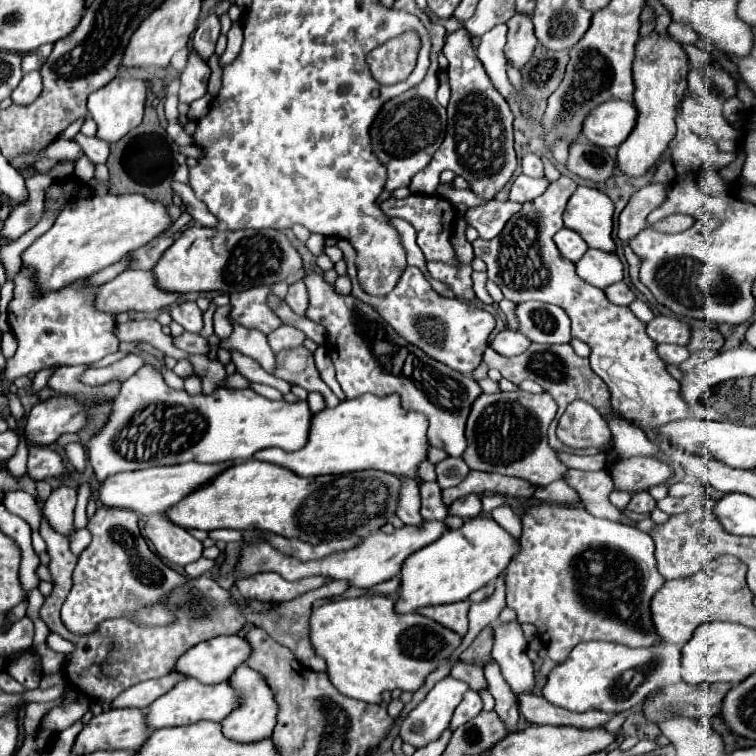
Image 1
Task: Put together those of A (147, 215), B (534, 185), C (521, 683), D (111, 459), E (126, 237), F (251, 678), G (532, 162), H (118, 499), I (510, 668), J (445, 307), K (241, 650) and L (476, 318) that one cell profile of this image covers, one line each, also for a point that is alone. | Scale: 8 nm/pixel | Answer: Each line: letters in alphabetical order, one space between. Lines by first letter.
A E
B
C I
D
F
G
H
J L
K

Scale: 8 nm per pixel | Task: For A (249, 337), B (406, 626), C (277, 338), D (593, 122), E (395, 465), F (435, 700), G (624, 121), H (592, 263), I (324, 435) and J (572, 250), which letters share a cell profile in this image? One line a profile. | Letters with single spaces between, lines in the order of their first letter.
A
B
C
D G
E I
F
H
J

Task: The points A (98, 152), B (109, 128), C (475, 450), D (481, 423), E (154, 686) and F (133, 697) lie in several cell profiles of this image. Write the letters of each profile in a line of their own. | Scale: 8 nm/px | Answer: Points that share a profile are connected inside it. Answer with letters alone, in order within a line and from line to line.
A
B
C D
E F

